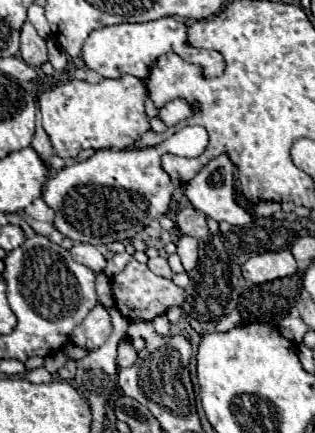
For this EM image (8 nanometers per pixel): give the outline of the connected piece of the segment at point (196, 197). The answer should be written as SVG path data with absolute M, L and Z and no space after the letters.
M220 154L216 158L212 158L212 162L208 162L206 166L202 166L202 170L186 184L186 198L192 202L192 206L200 212L204 212L208 218L214 218L216 222L226 220L228 224L234 226L246 226L252 222L252 214L250 210L242 208L236 200L234 200L234 164L228 158L228 154Z

